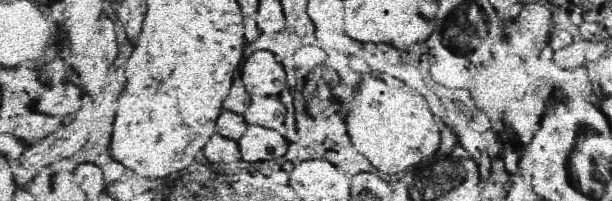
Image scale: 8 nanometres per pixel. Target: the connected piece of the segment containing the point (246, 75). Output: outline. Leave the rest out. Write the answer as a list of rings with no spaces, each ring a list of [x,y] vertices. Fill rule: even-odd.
[[[257,50],[239,68],[239,76],[249,96],[275,96],[285,84],[285,72],[271,52]]]

